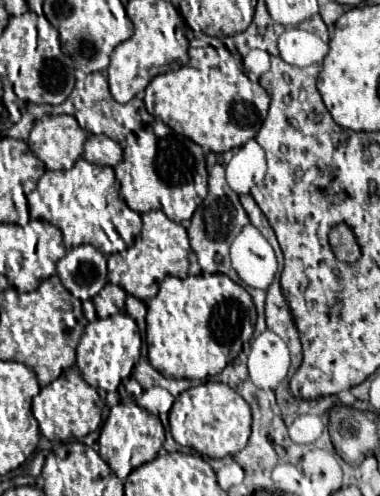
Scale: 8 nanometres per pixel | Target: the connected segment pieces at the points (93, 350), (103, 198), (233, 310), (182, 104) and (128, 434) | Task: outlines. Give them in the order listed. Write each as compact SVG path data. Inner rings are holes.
M116 313L112 317L98 319L86 325L84 335L76 349L76 367L80 369L80 375L88 385L104 391L116 391L120 381L130 377L134 365L138 363L140 347L142 337L136 321L126 313Z
M84 157L68 171L46 171L28 195L30 217L56 225L64 233L64 245L68 249L90 243L106 255L122 252L140 235L142 219L120 199L115 181L112 167L88 163Z
M200 273L186 279L166 277L160 283L158 295L148 299L146 307L148 357L152 367L158 369L166 378L205 380L218 375L232 359L236 359L244 343L252 339L254 323L256 323L256 309L248 291L222 273L214 273L214 275Z
M204 47L204 49L190 49L190 63L184 65L178 71L162 73L152 83L146 87L146 109L150 115L162 119L168 127L172 127L176 133L192 139L200 147L208 147L214 153L224 153L234 147L242 147L246 141L250 141L260 125L266 119L268 105L270 105L270 95L260 87L260 83L252 83L244 71L242 63L232 65L232 71L228 65L222 61L222 57L216 53L214 47Z
M118 403L110 409L108 419L104 421L98 439L100 445L100 457L112 467L118 479L126 479L132 469L136 469L142 463L152 461L158 455L158 449L163 446L165 429L158 417L144 411L138 405L124 405Z

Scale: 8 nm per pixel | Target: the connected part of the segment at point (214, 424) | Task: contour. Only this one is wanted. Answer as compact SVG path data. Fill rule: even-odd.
M206 381L180 393L169 412L170 433L176 443L196 449L206 457L234 455L246 447L250 437L250 405L226 383Z

